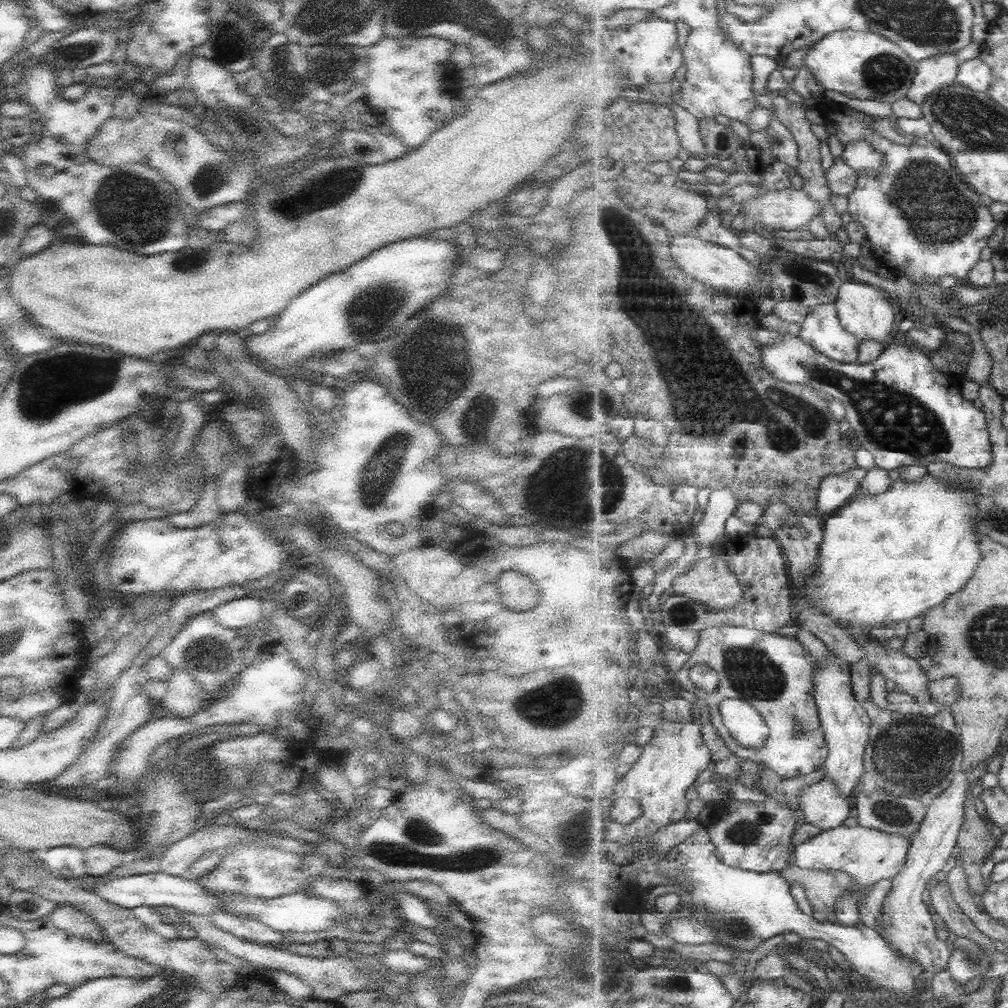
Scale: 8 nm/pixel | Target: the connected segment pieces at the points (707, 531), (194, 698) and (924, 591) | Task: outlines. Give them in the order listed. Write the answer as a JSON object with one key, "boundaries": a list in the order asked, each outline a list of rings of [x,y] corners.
{"boundaries":[[[[729,488],[712,491],[702,519],[694,527],[692,534],[694,542],[712,547],[716,540],[725,538],[725,520],[735,515],[739,503]]],[[[173,667],[165,683],[166,693],[161,699],[161,705],[168,716],[189,718],[207,700],[201,685],[188,670]]],[[[926,472],[922,477],[911,482],[895,480],[891,488],[884,493],[876,495],[857,494],[849,503],[842,506],[840,510],[828,517],[824,521],[823,528],[825,529],[824,542],[821,543],[819,552],[819,564],[812,578],[808,578],[806,583],[808,586],[804,590],[796,590],[793,586],[795,595],[799,595],[819,607],[828,617],[834,618],[843,628],[855,627],[861,630],[873,628],[879,625],[888,625],[899,621],[908,621],[915,616],[925,614],[930,608],[936,607],[945,602],[951,595],[955,595],[960,591],[968,580],[976,574],[977,567],[984,559],[979,550],[980,536],[976,518],[980,514],[978,509],[978,492],[969,485],[957,483],[952,485],[945,477],[934,477],[931,473]]]]}

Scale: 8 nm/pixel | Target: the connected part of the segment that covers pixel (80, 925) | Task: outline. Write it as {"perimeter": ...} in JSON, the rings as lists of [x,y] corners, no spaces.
{"perimeter":[[[59,905],[49,911],[47,917],[57,928],[73,936],[106,941],[106,938],[101,936],[100,928],[95,920],[91,920],[84,912],[79,912],[69,905]]]}

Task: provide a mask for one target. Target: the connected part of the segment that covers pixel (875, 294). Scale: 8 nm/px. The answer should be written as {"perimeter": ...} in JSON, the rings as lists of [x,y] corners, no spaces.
{"perimeter":[[[845,282],[841,289],[837,303],[835,304],[838,315],[840,316],[841,325],[857,337],[857,341],[877,341],[879,344],[885,344],[887,338],[895,329],[896,306],[891,306],[887,300],[887,295],[875,286],[867,286],[864,283]]]}

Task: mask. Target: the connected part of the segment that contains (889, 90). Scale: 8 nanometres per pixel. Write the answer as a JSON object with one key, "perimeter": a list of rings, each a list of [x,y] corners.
{"perimeter":[[[839,30],[817,41],[804,61],[813,78],[825,89],[850,98],[895,102],[907,98],[918,64],[895,41],[871,31]]]}

